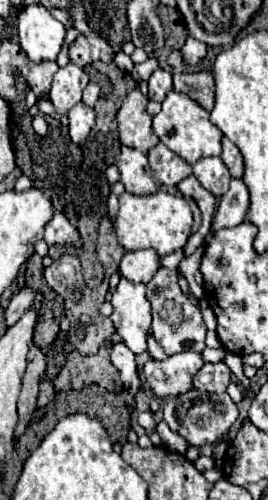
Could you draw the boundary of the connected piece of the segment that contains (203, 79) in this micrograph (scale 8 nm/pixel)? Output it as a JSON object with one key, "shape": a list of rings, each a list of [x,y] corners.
{"shape":[[[210,71],[174,75],[172,89],[188,95],[206,111],[210,111],[214,107],[214,79],[212,79]]]}

